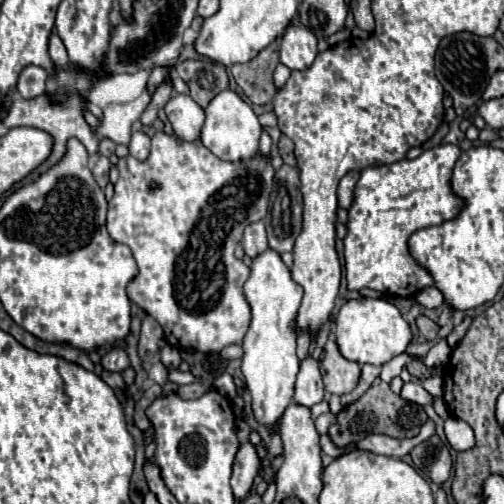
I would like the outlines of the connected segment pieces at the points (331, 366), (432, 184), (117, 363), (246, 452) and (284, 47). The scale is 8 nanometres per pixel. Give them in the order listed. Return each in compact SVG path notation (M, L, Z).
M328 339L320 355L320 371L328 393L344 395L350 393L360 379L360 365L342 357L334 339Z
M446 143L424 151L416 159L362 171L354 191L354 205L348 211L350 221L344 239L348 289L368 287L384 295L414 297L420 289L434 285L434 279L410 257L408 237L422 227L440 225L458 215L462 201L450 189L450 175L460 153L458 145Z
M114 349L114 351L108 351L104 357L102 357L102 367L106 371L112 371L112 373L122 373L124 369L130 367L130 361L128 361L128 355L124 349Z
M250 441L240 443L240 449L234 457L234 467L232 467L232 491L236 499L244 499L248 497L252 485L254 485L254 477L258 475L258 453L256 447Z
M290 25L284 33L284 41L280 45L280 63L288 69L308 69L316 59L316 37L306 27Z

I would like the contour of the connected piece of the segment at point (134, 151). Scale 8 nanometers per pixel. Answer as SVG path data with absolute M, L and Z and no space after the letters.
M142 131L132 133L132 139L130 139L128 147L130 147L130 155L134 159L138 159L138 161L148 159L148 155L150 155L150 137Z

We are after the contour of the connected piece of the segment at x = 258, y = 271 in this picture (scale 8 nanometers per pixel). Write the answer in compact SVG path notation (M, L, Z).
M266 249L252 261L252 273L244 285L244 295L252 307L252 323L242 345L242 375L246 391L252 397L254 419L266 425L270 433L278 433L278 419L282 419L282 411L292 403L294 379L300 367L292 323L302 301L302 287L290 277L290 269L282 263L280 253Z

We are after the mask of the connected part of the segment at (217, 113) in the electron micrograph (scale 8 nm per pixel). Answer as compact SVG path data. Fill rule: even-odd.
M226 89L218 93L206 107L206 121L202 127L200 141L220 159L242 161L252 159L258 153L258 141L262 135L262 125L248 103L244 103L234 91Z

